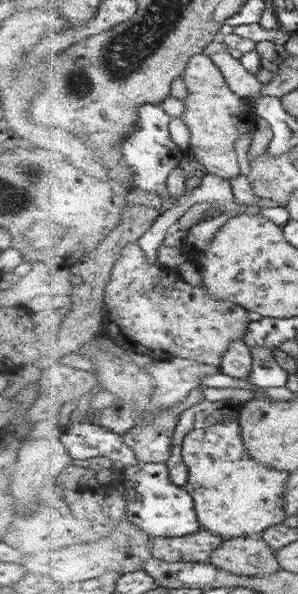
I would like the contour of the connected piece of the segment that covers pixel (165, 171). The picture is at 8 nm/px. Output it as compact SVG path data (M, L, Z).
M148 104L141 107L141 125L138 131L129 135L129 138L121 143L121 152L125 160L134 171L137 171L138 186L146 192L160 194L168 203L172 200L172 193L168 189L170 174L180 167L182 159L189 154L188 150L182 149L174 143L170 135L170 123L172 116L164 110L160 104Z

